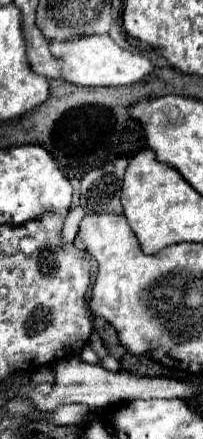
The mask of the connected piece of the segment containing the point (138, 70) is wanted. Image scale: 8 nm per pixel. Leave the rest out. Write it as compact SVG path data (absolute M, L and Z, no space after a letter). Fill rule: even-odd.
M90 35L82 39L72 39L66 43L50 43L50 51L54 57L64 61L64 81L80 85L80 87L116 87L116 85L132 85L152 73L154 65L140 53L132 53L114 43L110 35Z

